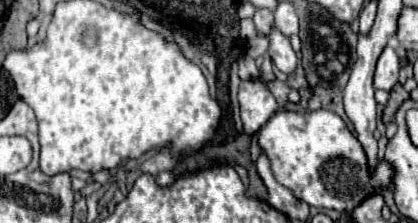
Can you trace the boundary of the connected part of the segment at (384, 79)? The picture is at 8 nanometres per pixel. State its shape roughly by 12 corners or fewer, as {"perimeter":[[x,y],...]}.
{"perimeter":[[387,46],[375,70],[375,88],[391,90],[399,80],[399,56]]}

